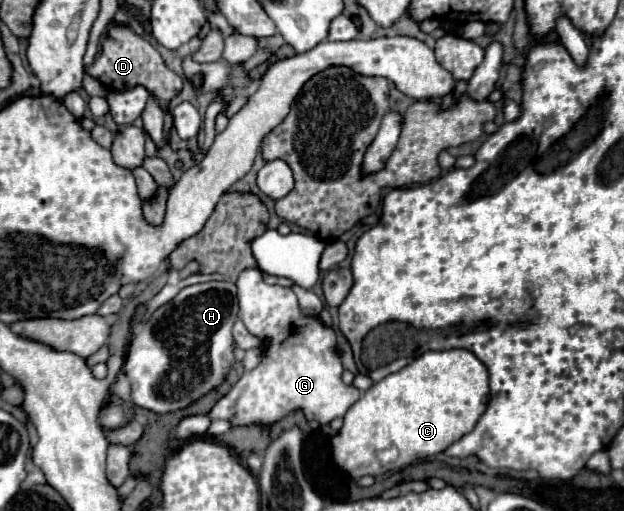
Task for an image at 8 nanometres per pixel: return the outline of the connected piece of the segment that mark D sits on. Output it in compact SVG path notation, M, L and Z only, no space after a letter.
M112 22L108 26L100 58L94 58L94 62L88 66L88 74L112 90L128 90L134 86L144 86L164 102L172 100L172 96L176 96L182 90L180 76L166 68L158 50L146 38L136 34L130 26L118 22Z

